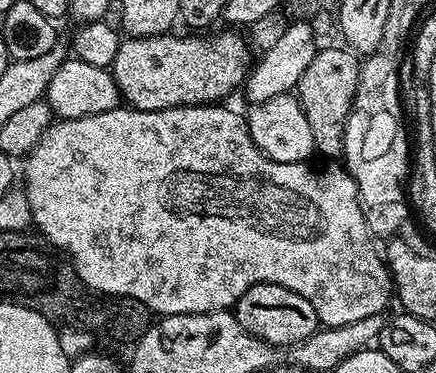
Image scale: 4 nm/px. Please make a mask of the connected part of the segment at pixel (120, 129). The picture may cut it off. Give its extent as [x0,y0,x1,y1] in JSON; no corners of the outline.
[23,103,395,327]

